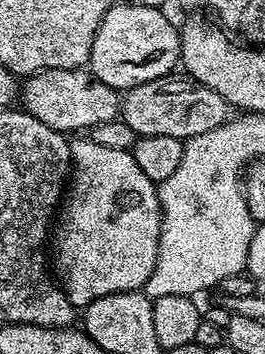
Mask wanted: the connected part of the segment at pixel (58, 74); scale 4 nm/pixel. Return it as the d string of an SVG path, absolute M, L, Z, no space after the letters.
M84 67L47 69L41 73L33 73L22 85L24 112L34 115L38 123L46 123L46 127L65 135L91 131L95 125L117 120L120 117L121 100L121 94L117 90L102 83Z

